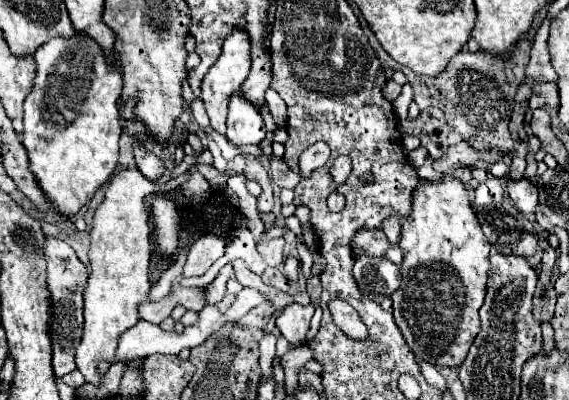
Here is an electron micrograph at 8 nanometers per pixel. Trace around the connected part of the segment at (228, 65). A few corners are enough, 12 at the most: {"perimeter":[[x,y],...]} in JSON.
{"perimeter":[[231,33],[201,83],[211,127],[225,135],[229,97],[251,71],[249,39]]}

